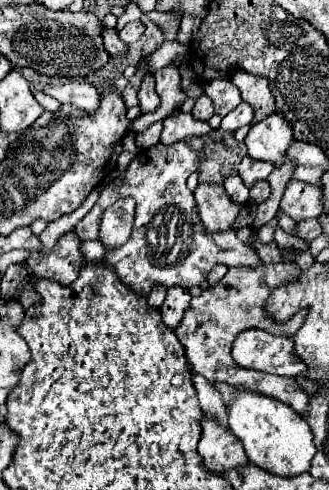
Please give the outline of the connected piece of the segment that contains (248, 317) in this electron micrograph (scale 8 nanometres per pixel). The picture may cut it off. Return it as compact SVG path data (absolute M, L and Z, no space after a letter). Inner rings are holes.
M280 262L280 264L264 264L262 268L230 268L228 274L214 286L206 288L198 298L192 298L188 310L184 312L182 322L174 330L180 344L186 348L188 362L194 372L204 376L210 382L226 382L226 384L242 384L250 390L258 390L266 396L282 400L300 416L308 410L308 396L302 392L296 378L288 376L274 376L266 372L258 372L252 368L240 368L232 358L232 342L234 338L250 328L252 324L278 324L266 312L266 302L272 290L296 282L300 278L300 268L294 262Z

